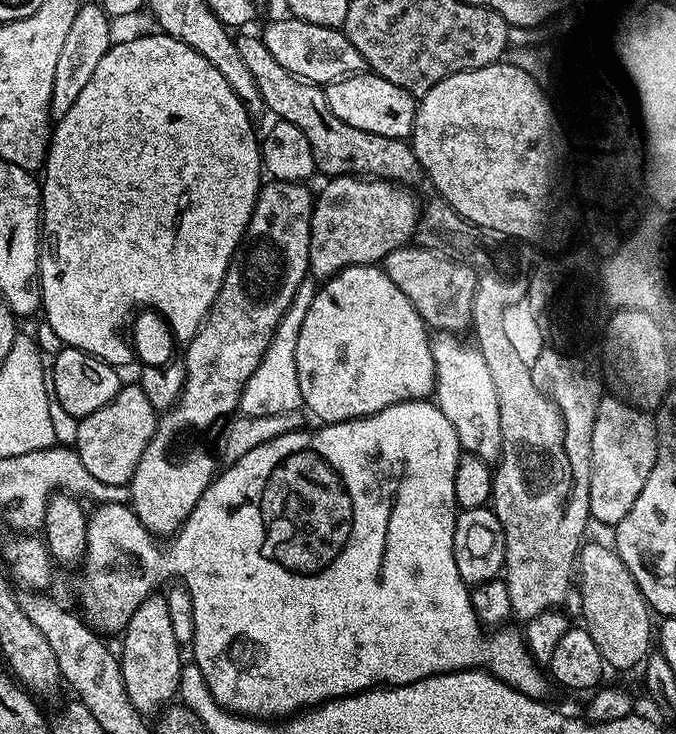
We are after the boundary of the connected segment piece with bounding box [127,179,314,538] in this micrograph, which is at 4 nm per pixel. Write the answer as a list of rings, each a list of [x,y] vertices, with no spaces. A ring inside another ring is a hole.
[[[269,179],[267,183],[261,187],[259,194],[256,195],[256,205],[254,206],[252,217],[244,231],[244,237],[240,239],[240,247],[236,249],[236,254],[232,257],[230,266],[226,270],[226,278],[218,290],[218,298],[214,302],[212,309],[208,311],[208,317],[204,319],[194,339],[187,341],[185,348],[188,349],[185,350],[184,356],[182,355],[182,363],[186,370],[182,394],[179,400],[177,400],[171,408],[159,413],[156,421],[156,433],[150,438],[150,444],[146,446],[146,450],[142,454],[142,462],[138,462],[138,470],[134,470],[132,479],[127,485],[132,513],[139,518],[143,528],[157,538],[163,538],[163,536],[168,536],[167,538],[175,537],[180,527],[186,522],[188,515],[194,510],[198,498],[202,498],[202,494],[208,489],[209,484],[216,479],[218,475],[218,467],[216,468],[218,456],[215,451],[212,453],[212,443],[214,443],[214,445],[217,443],[218,432],[217,430],[215,432],[212,427],[214,427],[219,420],[222,420],[222,422],[227,421],[229,417],[239,409],[240,395],[246,386],[246,382],[250,378],[250,374],[254,374],[254,370],[258,370],[258,362],[262,362],[262,354],[266,350],[266,346],[270,346],[270,338],[274,334],[274,330],[278,326],[282,314],[286,314],[286,310],[290,306],[294,294],[305,283],[304,276],[307,277],[309,275],[308,247],[310,246],[310,218],[312,217],[312,202],[314,196],[311,191],[308,193],[308,187],[309,185],[304,182],[295,184],[294,182],[274,179]]]

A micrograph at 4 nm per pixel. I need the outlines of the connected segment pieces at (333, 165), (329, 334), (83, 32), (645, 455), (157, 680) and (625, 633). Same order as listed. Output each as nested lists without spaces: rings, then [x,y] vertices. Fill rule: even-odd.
[[[240,34],[235,37],[236,49],[238,54],[242,54],[242,63],[246,65],[250,70],[250,74],[254,77],[254,82],[258,86],[258,90],[262,94],[264,99],[264,107],[271,115],[278,118],[286,118],[286,122],[294,122],[294,126],[298,126],[298,130],[302,130],[302,134],[306,136],[306,142],[310,144],[310,150],[314,156],[314,162],[316,163],[316,172],[322,174],[325,172],[325,177],[331,178],[334,176],[362,176],[365,178],[380,178],[385,175],[384,168],[413,168],[417,167],[417,162],[414,153],[412,153],[411,147],[405,141],[395,140],[394,138],[382,138],[378,134],[366,134],[366,130],[354,130],[354,126],[346,126],[346,122],[342,122],[342,118],[334,118],[334,114],[330,110],[330,106],[326,106],[326,98],[324,97],[323,87],[315,84],[309,84],[307,80],[300,80],[294,74],[290,74],[286,70],[282,70],[282,66],[278,66],[278,62],[274,62],[274,57],[270,55],[270,50],[266,50],[263,39],[259,35],[256,36],[244,36],[248,34]]]
[[[371,264],[350,266],[323,281],[319,287],[320,292],[319,288],[313,291],[310,310],[306,310],[302,330],[298,330],[296,347],[303,407],[309,408],[320,419],[317,421],[337,424],[343,420],[357,420],[360,416],[373,416],[378,410],[386,410],[386,406],[433,395],[436,375],[426,325],[406,294],[390,282],[383,267]]]
[[[81,3],[80,8],[74,14],[74,22],[70,25],[70,31],[66,33],[66,39],[62,50],[58,53],[58,62],[54,69],[54,90],[50,94],[49,117],[53,121],[61,120],[74,104],[78,94],[82,94],[82,86],[90,82],[90,78],[97,68],[98,62],[102,62],[102,54],[106,54],[114,43],[110,17],[100,7],[99,3]]]
[[[623,398],[601,399],[590,438],[590,516],[600,524],[615,526],[630,514],[630,506],[642,494],[656,457],[656,425],[643,408]]]
[[[166,595],[148,596],[146,602],[142,602],[134,610],[134,614],[130,614],[122,639],[124,645],[118,648],[118,659],[126,694],[134,710],[141,716],[155,717],[161,709],[171,705],[177,699],[180,691],[182,645],[176,641],[174,630],[171,629],[170,612],[166,610]]]
[[[591,542],[581,547],[578,588],[579,584],[580,612],[584,615],[582,627],[594,638],[594,646],[598,646],[598,654],[602,654],[605,665],[609,669],[643,665],[654,644],[654,616],[638,590],[638,582],[634,582],[630,570],[626,570],[615,547]]]

